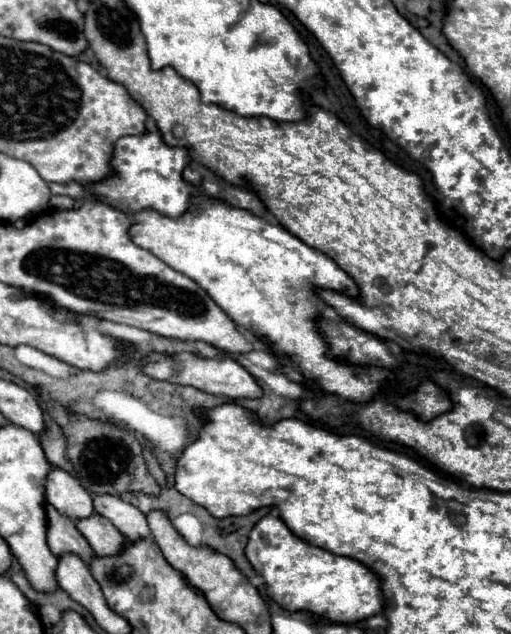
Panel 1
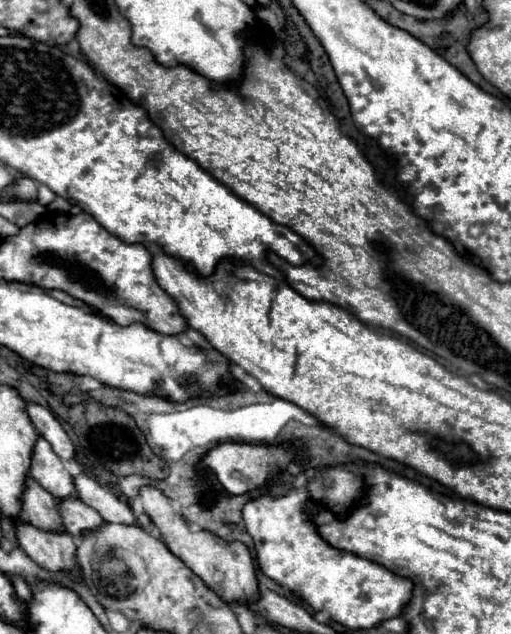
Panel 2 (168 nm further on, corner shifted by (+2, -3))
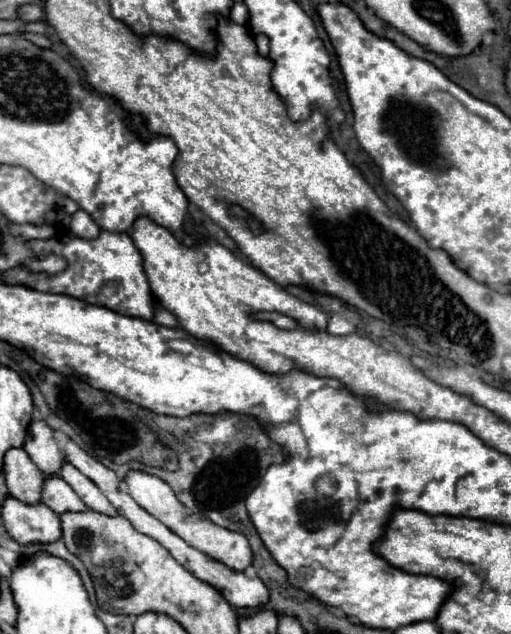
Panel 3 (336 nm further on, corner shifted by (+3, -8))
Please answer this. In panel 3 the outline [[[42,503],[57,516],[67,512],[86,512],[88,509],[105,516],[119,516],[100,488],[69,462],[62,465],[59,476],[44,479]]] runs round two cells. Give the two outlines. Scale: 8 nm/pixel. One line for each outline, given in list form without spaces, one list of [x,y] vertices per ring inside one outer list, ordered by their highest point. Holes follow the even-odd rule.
[[[65,462],[62,465],[59,476],[72,487],[72,490],[88,506],[88,509],[104,514],[105,516],[119,516],[116,508],[112,506],[108,498],[100,491],[100,488],[97,488],[92,480],[84,476],[84,474],[81,474],[72,464]]]
[[[51,476],[44,479],[42,503],[55,512],[57,516],[67,512],[86,512],[88,506],[79,498],[60,476]]]

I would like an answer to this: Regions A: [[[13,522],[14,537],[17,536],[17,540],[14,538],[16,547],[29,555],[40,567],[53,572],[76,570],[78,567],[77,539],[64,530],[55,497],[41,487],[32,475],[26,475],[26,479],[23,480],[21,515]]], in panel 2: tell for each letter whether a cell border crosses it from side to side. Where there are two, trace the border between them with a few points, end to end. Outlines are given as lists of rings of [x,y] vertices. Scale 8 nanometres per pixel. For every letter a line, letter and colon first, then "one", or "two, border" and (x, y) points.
A: two, border (19, 517), (26, 519), (34, 526), (46, 530), (64, 530)

